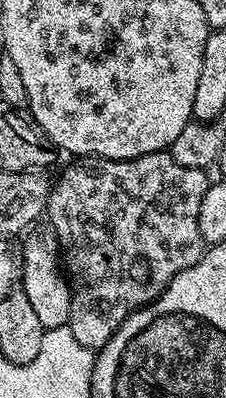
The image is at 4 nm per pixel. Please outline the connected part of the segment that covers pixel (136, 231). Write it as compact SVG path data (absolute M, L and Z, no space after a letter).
M155 151L146 153L137 159L98 159L95 157L85 158L83 161L76 161L73 167L68 167L52 183L52 191L48 194L48 209L46 219L49 219L50 229L60 242L60 253L62 266L67 272L66 278L72 288L72 304L68 314L66 326L70 333L78 340L78 345L86 345L97 352L114 337L114 333L120 328L120 323L130 317L132 311L145 307L148 303L154 302L159 295L170 285L170 281L190 265L200 262L204 256L206 244L202 237L202 229L198 229L198 209L202 209L202 197L206 197L206 189L210 182L209 172L205 169L190 169L186 165L178 165L174 157L168 151Z

